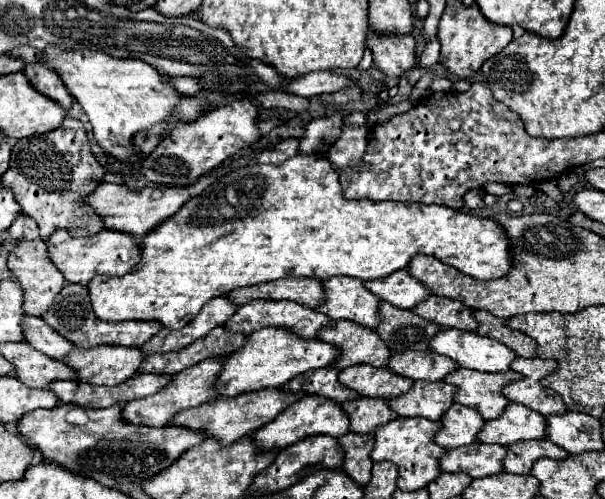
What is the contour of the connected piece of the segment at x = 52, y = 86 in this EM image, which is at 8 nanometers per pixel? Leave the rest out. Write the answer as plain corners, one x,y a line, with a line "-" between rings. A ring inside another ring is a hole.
27,65
25,75
27,75
29,83
39,93
43,93
45,97
49,97
55,103
59,103
65,111
71,109
73,97
67,93
63,81
59,81
59,77
55,77
55,73
51,73
51,69
47,69
45,65

